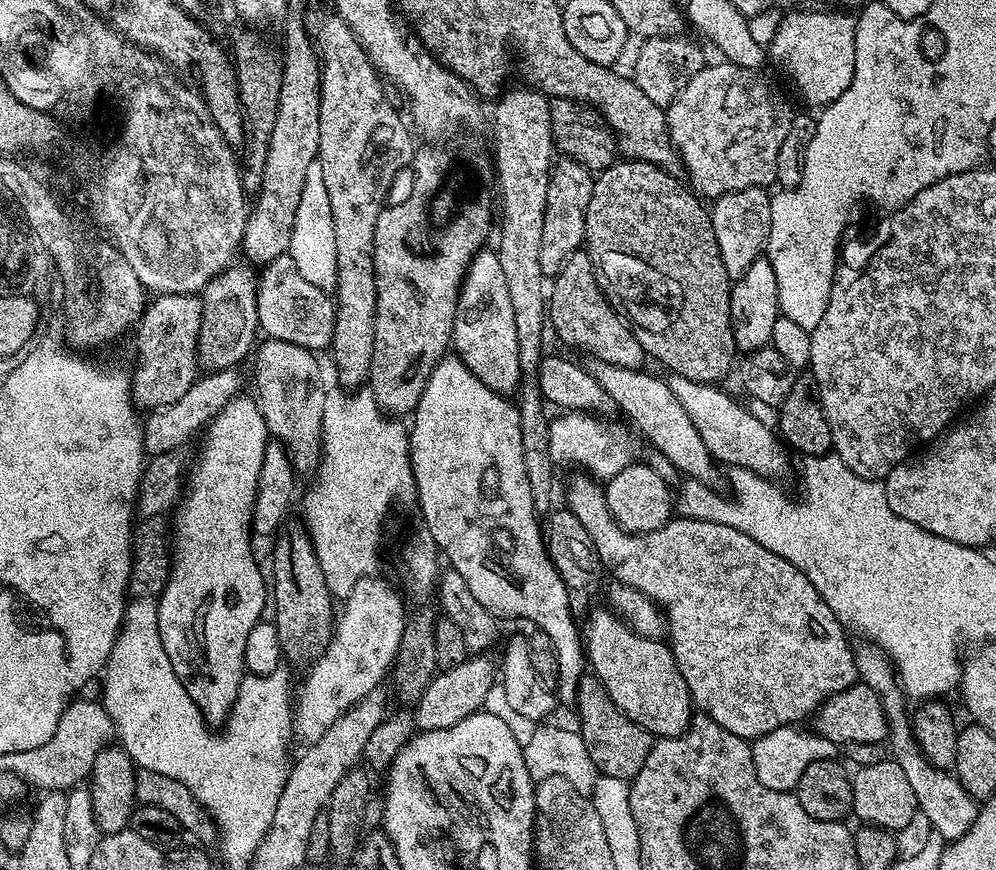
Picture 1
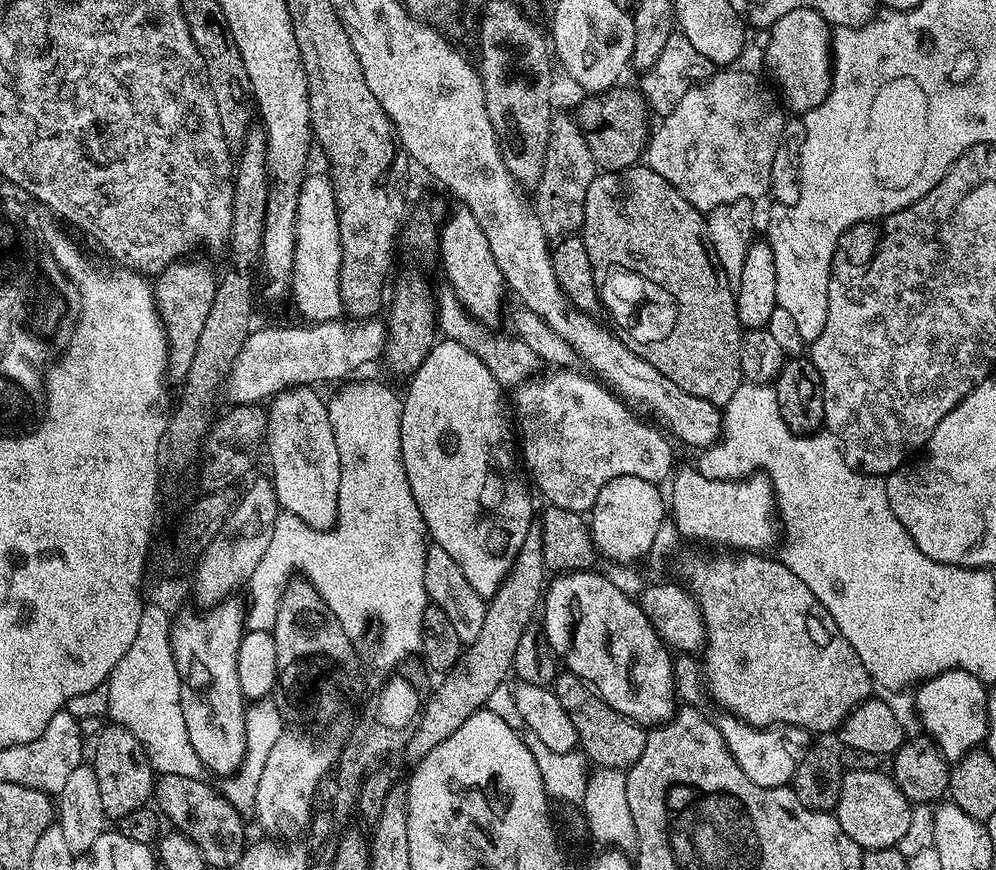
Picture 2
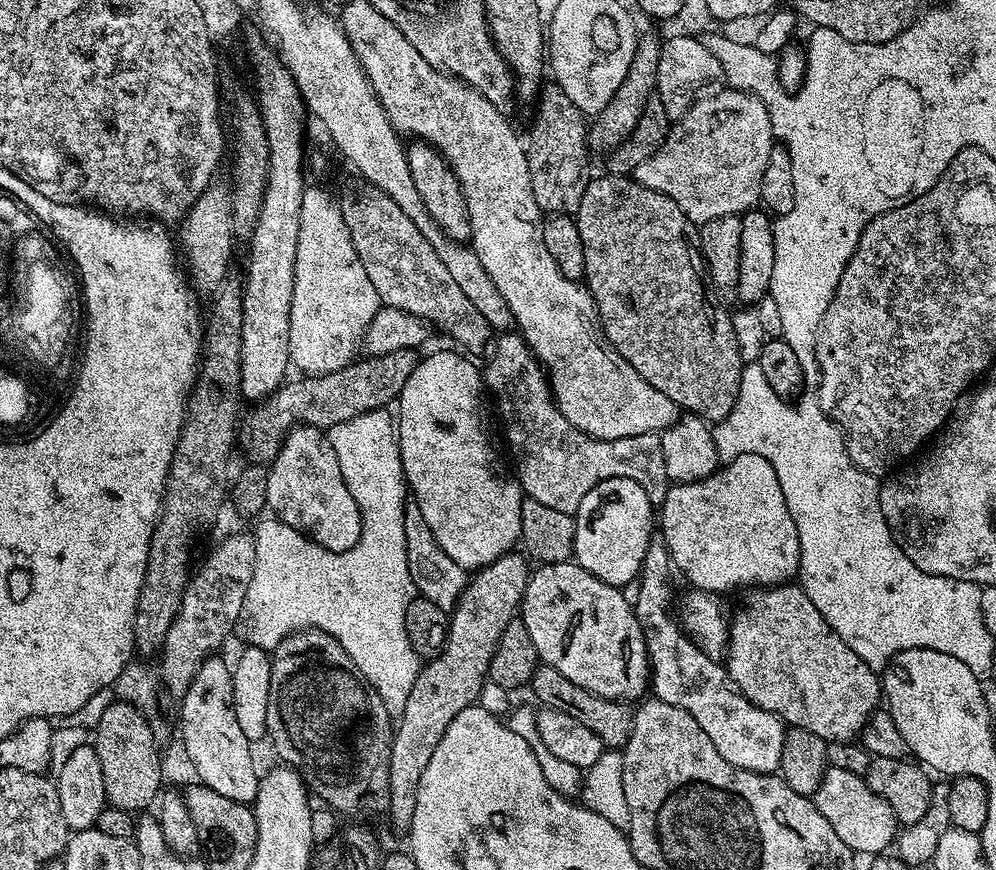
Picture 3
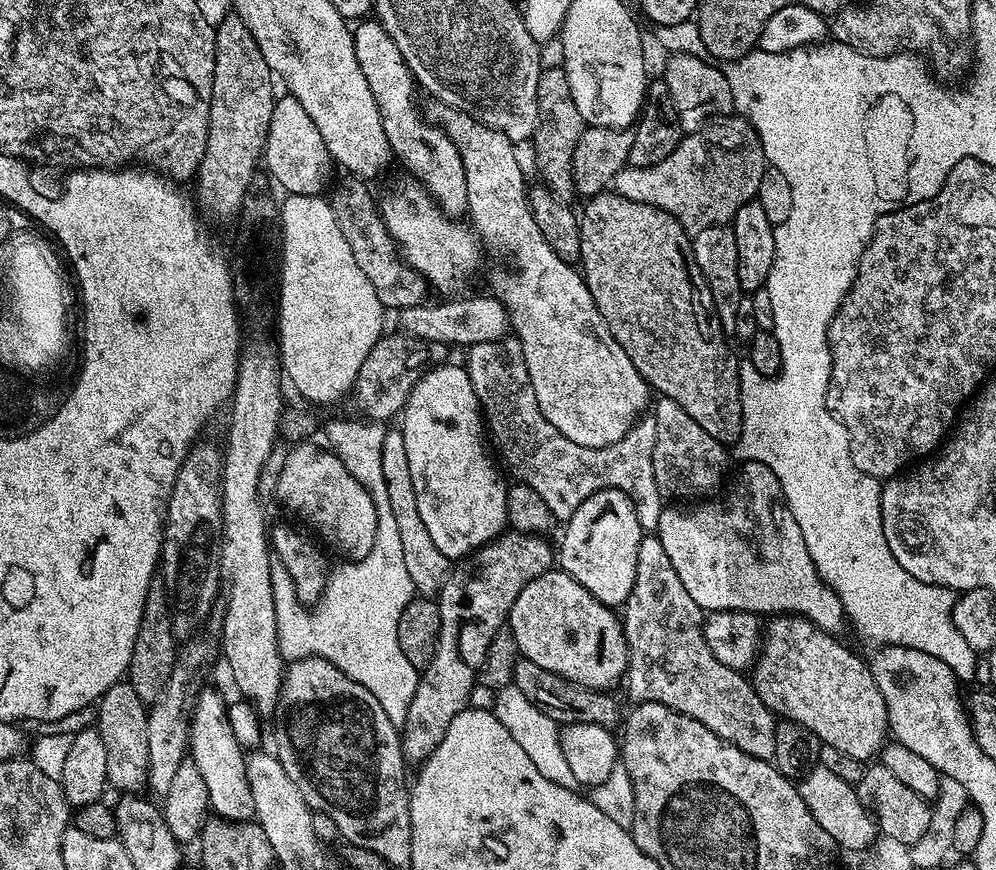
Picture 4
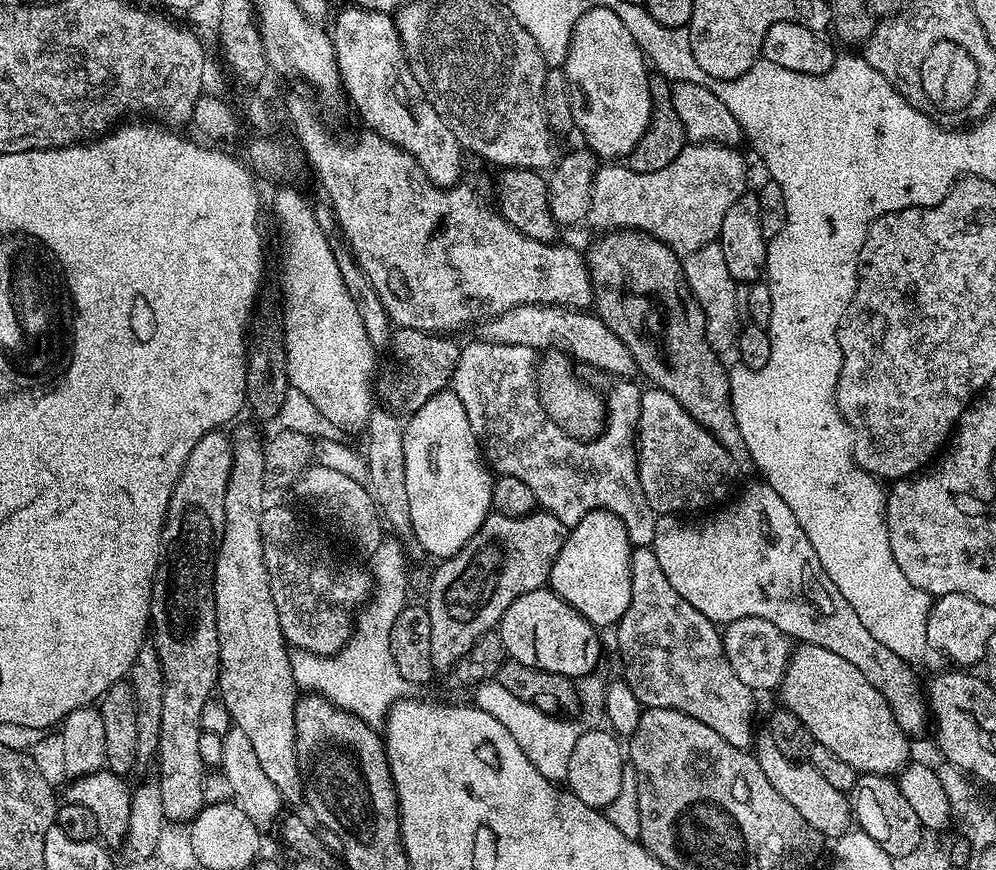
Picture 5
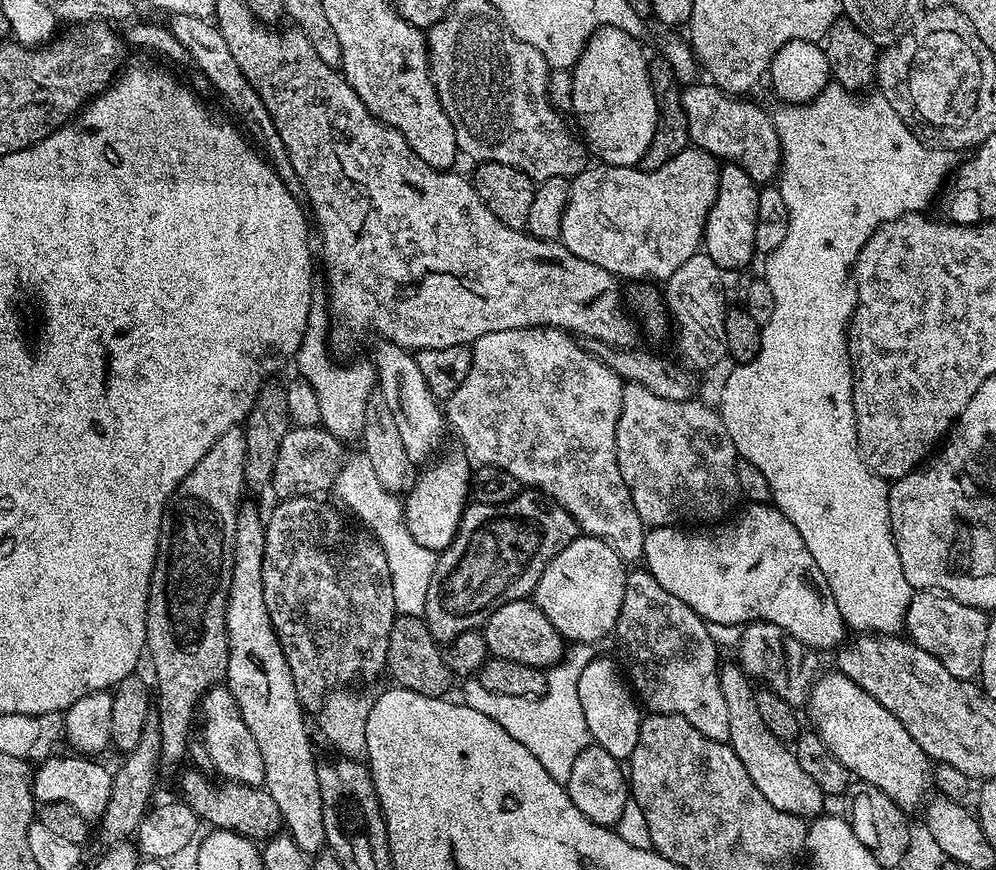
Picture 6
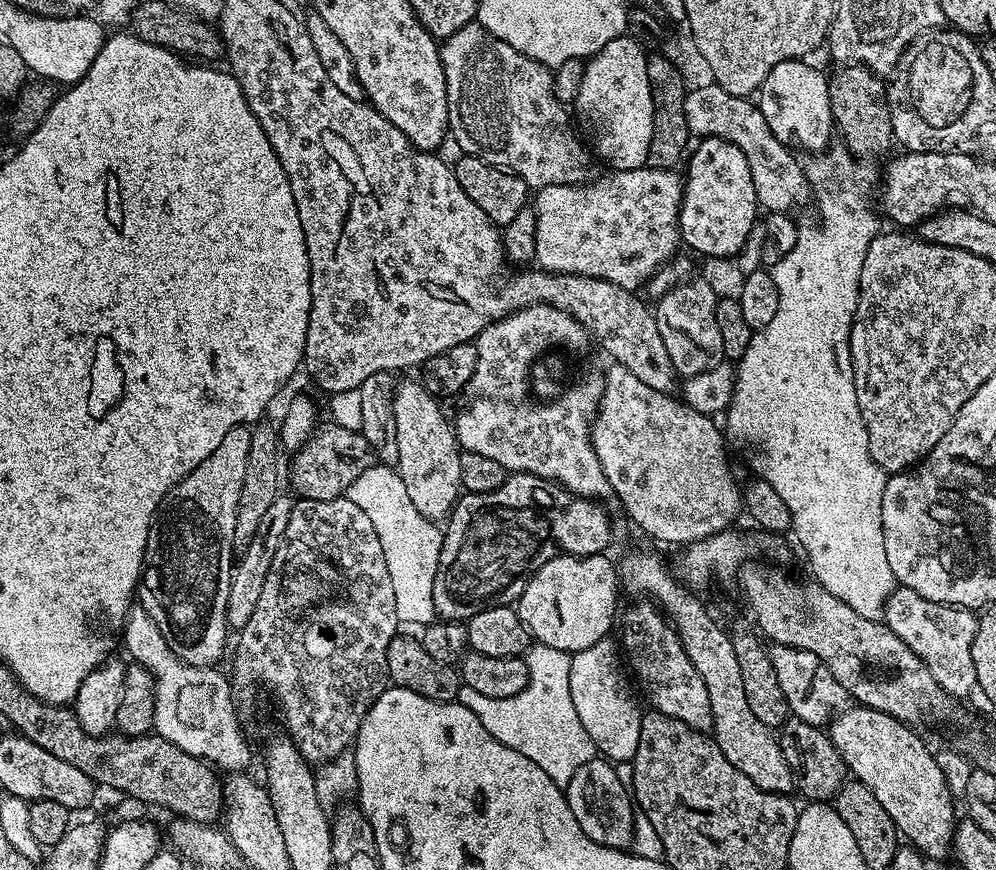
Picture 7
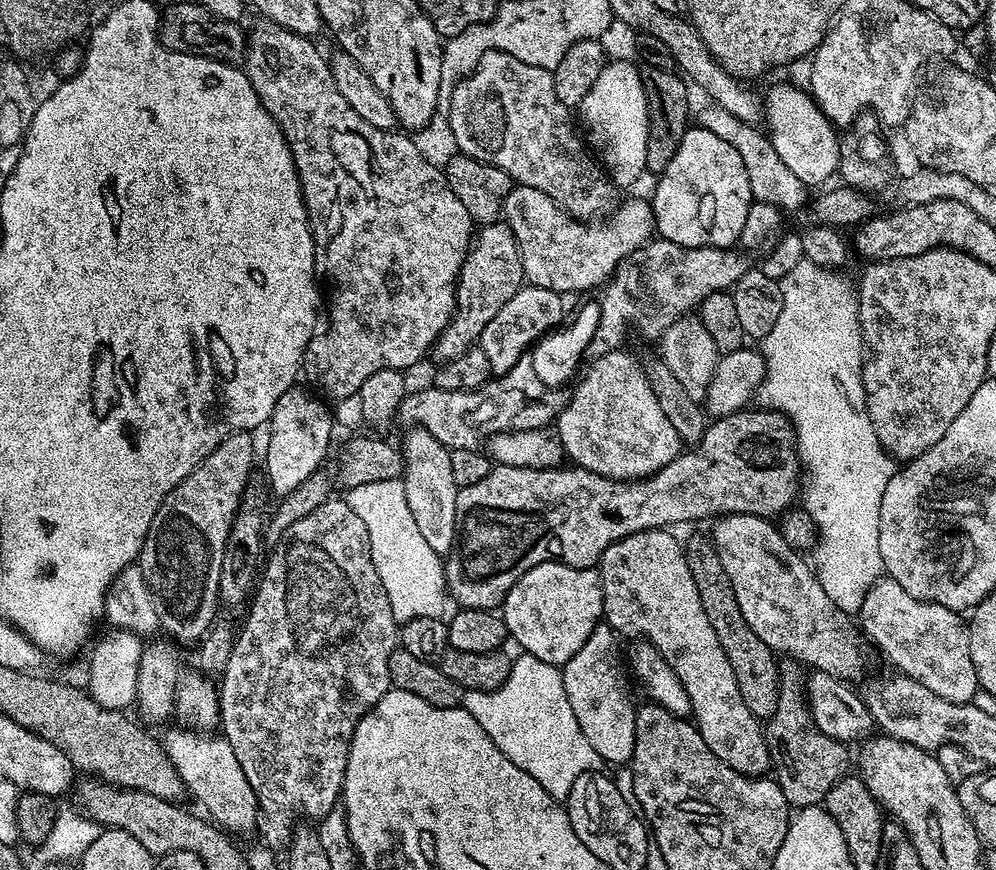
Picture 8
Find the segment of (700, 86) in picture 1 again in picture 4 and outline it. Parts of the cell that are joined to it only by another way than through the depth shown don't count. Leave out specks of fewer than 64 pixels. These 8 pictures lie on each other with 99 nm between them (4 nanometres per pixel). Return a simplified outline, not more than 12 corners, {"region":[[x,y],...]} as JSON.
{"region":[[681,135],[662,162],[625,166],[611,187],[666,210],[692,234],[755,197],[760,140]]}

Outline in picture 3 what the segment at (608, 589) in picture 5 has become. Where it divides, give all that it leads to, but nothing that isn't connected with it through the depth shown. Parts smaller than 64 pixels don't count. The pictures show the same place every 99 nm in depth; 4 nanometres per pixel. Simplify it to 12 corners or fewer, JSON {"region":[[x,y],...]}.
{"region":[[634,478],[582,498],[575,563],[623,589],[654,538]]}

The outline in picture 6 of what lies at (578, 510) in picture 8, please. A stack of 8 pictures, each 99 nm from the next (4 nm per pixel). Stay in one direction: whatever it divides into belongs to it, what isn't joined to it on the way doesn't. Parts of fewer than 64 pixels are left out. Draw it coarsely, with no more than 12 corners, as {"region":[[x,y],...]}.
{"region":[[549,496],[469,503],[436,558],[437,642],[531,597],[578,535]]}

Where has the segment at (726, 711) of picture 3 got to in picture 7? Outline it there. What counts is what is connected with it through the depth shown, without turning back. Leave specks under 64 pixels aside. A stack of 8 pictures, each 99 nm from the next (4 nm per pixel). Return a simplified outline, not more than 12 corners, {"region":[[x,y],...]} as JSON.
{"region":[[651,600],[619,639],[655,711],[711,733],[710,694]]}

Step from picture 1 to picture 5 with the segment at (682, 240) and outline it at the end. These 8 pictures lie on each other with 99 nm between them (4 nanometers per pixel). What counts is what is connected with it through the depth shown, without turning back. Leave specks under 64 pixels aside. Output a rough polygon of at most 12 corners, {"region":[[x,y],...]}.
{"region":[[647,232],[586,251],[595,315],[639,375],[740,456],[734,384],[681,257]]}

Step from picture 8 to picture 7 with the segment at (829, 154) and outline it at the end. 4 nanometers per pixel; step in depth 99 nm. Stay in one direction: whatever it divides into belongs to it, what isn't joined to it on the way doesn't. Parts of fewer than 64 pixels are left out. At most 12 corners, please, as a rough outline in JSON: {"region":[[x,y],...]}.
{"region":[[778,62],[758,107],[774,138],[820,154],[834,136],[829,77]]}

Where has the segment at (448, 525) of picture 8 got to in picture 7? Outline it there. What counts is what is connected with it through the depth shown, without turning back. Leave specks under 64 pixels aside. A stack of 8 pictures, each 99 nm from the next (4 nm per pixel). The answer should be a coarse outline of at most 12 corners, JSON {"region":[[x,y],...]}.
{"region":[[423,383],[396,387],[397,472],[433,522],[461,495],[461,448]]}

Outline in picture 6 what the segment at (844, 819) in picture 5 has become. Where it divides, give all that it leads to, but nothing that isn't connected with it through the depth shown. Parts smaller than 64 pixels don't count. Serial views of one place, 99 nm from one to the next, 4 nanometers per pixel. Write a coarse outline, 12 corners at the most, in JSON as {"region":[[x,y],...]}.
{"region":[[739,663],[720,670],[738,762],[770,806],[815,818],[824,791],[766,730]]}

